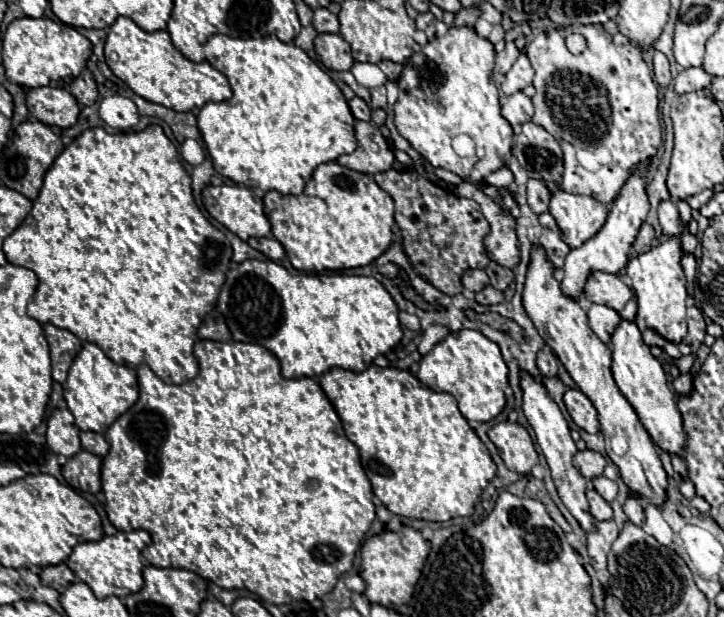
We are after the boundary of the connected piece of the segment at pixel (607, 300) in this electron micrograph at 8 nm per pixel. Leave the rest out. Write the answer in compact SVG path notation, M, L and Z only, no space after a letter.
M596 272L588 276L584 296L594 304L604 304L620 312L634 294L618 276Z

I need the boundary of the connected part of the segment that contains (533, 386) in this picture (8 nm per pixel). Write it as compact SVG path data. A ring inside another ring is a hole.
M526 372L520 374L520 384L522 384L522 390L524 390L524 414L526 414L530 426L536 432L536 442L540 444L540 448L542 448L542 452L546 456L546 462L550 466L550 472L552 472L552 478L554 478L554 484L556 484L556 490L558 490L558 496L560 496L562 504L572 512L572 516L578 520L578 524L582 526L584 532L588 532L588 534L596 532L596 520L590 514L588 498L584 494L586 492L586 478L572 464L572 458L578 452L578 448L576 448L576 444L574 444L574 440L570 436L570 428L568 428L560 408L548 396L544 384L534 380Z

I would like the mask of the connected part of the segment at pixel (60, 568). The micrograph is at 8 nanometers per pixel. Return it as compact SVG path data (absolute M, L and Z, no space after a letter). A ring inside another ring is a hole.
M56 564L56 566L48 566L42 570L42 582L48 584L48 586L54 586L54 588L68 588L76 576L74 572L68 568L68 564Z

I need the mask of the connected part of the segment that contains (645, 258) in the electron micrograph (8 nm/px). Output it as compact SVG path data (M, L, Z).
M670 236L666 242L654 246L650 252L638 254L626 266L628 276L632 280L632 290L638 298L638 318L636 324L640 330L652 328L666 340L678 344L682 336L682 328L686 328L686 276L680 266L682 256L682 240L680 236Z

